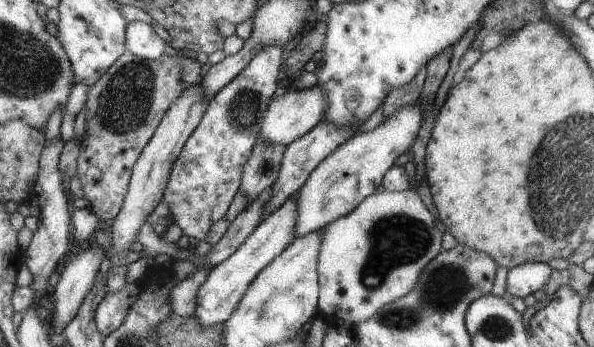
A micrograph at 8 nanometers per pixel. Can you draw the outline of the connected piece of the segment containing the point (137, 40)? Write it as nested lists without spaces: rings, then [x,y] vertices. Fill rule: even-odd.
[[[127,22],[125,27],[125,51],[143,60],[154,61],[163,54],[164,42],[146,22]]]

